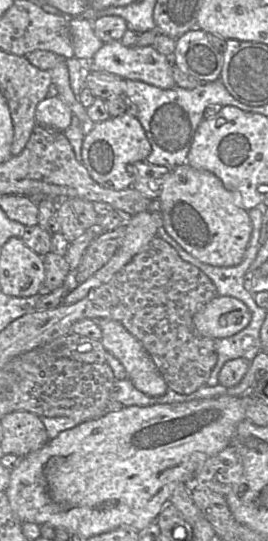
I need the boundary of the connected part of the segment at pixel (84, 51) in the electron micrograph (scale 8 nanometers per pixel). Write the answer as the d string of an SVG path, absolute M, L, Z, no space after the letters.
M73 18L69 21L74 57L79 60L91 60L104 45L94 33L94 21L81 18Z

